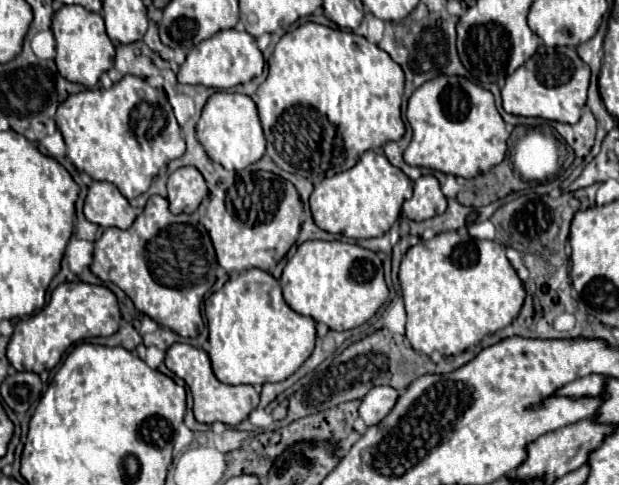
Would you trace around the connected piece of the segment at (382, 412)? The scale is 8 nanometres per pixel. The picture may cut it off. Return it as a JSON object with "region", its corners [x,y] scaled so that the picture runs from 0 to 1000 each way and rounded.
{"region":[[[601,798],[588,823],[585,823],[585,835],[578,839],[578,852],[585,860],[585,868],[591,876],[604,876],[604,872],[614,872],[627,852],[630,852],[630,839],[637,839],[643,823],[643,806],[633,802],[633,798]]]}

